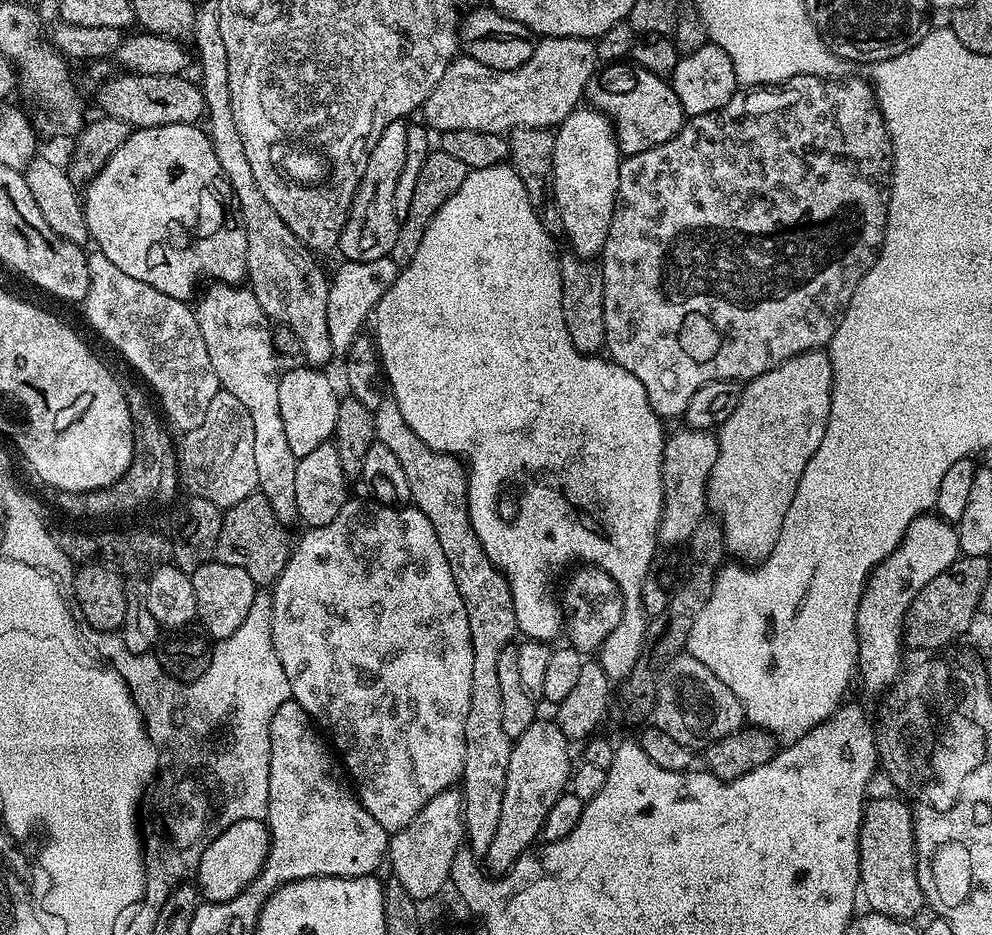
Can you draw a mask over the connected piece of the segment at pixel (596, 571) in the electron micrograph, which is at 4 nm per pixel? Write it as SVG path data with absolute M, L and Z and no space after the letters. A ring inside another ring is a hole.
M580 566L572 574L573 576L568 580L568 585L565 588L563 585L562 588L562 624L566 629L566 636L568 632L567 643L571 647L577 648L582 654L592 654L599 649L604 639L612 633L614 626L618 626L618 622L622 622L624 599L620 597L620 588L614 582L614 578L610 578L610 574L606 574L600 568Z

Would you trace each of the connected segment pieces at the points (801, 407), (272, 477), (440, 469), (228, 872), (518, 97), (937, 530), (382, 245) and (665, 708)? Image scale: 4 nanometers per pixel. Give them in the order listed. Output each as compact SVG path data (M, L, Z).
M827 351L803 352L782 361L774 370L743 385L734 414L720 425L716 441L718 458L708 479L708 508L716 511L722 533L722 544L744 562L765 560L782 534L782 522L786 522L786 510L794 502L794 490L806 470L806 462L814 458L822 434L826 434L826 422L830 418L832 401L832 363Z
M212 282L205 288L208 289L205 290L204 297L202 292L194 304L198 330L202 332L202 342L206 342L206 354L210 354L210 362L214 366L214 374L218 374L221 389L234 394L234 398L238 398L238 402L242 402L242 406L246 406L246 411L250 413L250 422L254 426L257 489L266 498L266 502L270 502L270 510L274 510L274 514L284 525L292 526L292 523L295 525L298 520L298 502L294 502L294 470L298 457L294 454L294 450L290 450L290 442L286 438L286 426L282 422L282 410L278 410L278 386L282 368L276 365L278 357L272 344L273 325L262 310L262 306L258 306L258 298L254 298L251 287Z
M384 398L375 410L375 439L390 446L390 450L402 462L402 470L406 470L406 478L410 482L412 504L430 518L430 526L434 526L434 534L438 534L438 542L442 542L442 551L446 554L446 562L450 562L450 570L454 574L454 582L458 586L458 594L462 594L462 602L466 606L466 618L470 622L470 638L474 646L474 671L470 678L470 714L464 720L466 730L466 762L462 777L462 795L464 797L464 835L472 853L477 858L487 857L490 842L498 830L498 818L502 814L502 794L506 790L506 770L510 766L513 737L502 730L502 689L498 687L498 654L507 644L513 643L517 635L516 619L514 618L514 602L510 594L510 586L506 578L486 558L468 517L468 473L465 465L455 455L446 452L436 452L410 426L406 426L406 418L402 418L402 410L398 410L396 401Z
M246 819L228 826L203 851L202 860L196 871L196 885L199 895L207 903L215 904L236 898L246 886L256 880L264 868L270 844L271 832L264 820Z
M582 36L541 39L530 59L509 72L482 66L482 62L460 54L448 63L446 74L438 78L438 86L430 90L422 120L437 133L478 130L507 134L514 128L552 130L585 99L590 78L597 71L595 43Z
M925 514L910 522L900 545L868 575L856 615L856 662L859 671L864 671L866 687L887 690L896 683L902 672L900 659L906 653L904 619L912 599L961 555L956 524L939 514Z
M404 120L390 122L390 126L382 130L382 138L374 142L370 158L366 158L366 170L352 196L344 229L340 232L338 252L341 252L345 261L369 262L391 256L394 250L394 238L398 238L400 229L400 220L394 214L394 190L406 162L407 129L408 124Z
M679 654L667 661L666 671L658 682L651 719L676 742L691 750L703 750L718 742L718 738L740 731L746 724L744 707L734 698L734 690L690 654Z

